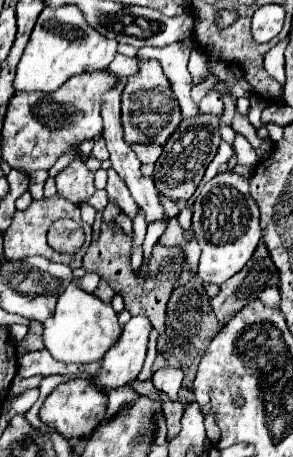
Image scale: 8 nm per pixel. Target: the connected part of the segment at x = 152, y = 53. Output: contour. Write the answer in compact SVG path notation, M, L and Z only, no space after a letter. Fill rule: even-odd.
M181 42L181 46L163 46L163 48L143 46L137 50L137 58L161 62L163 74L171 82L171 90L179 102L183 118L195 116L199 112L199 108L191 100L191 86L193 84L191 84L191 74L187 70L189 54L191 54L191 50L183 42Z

